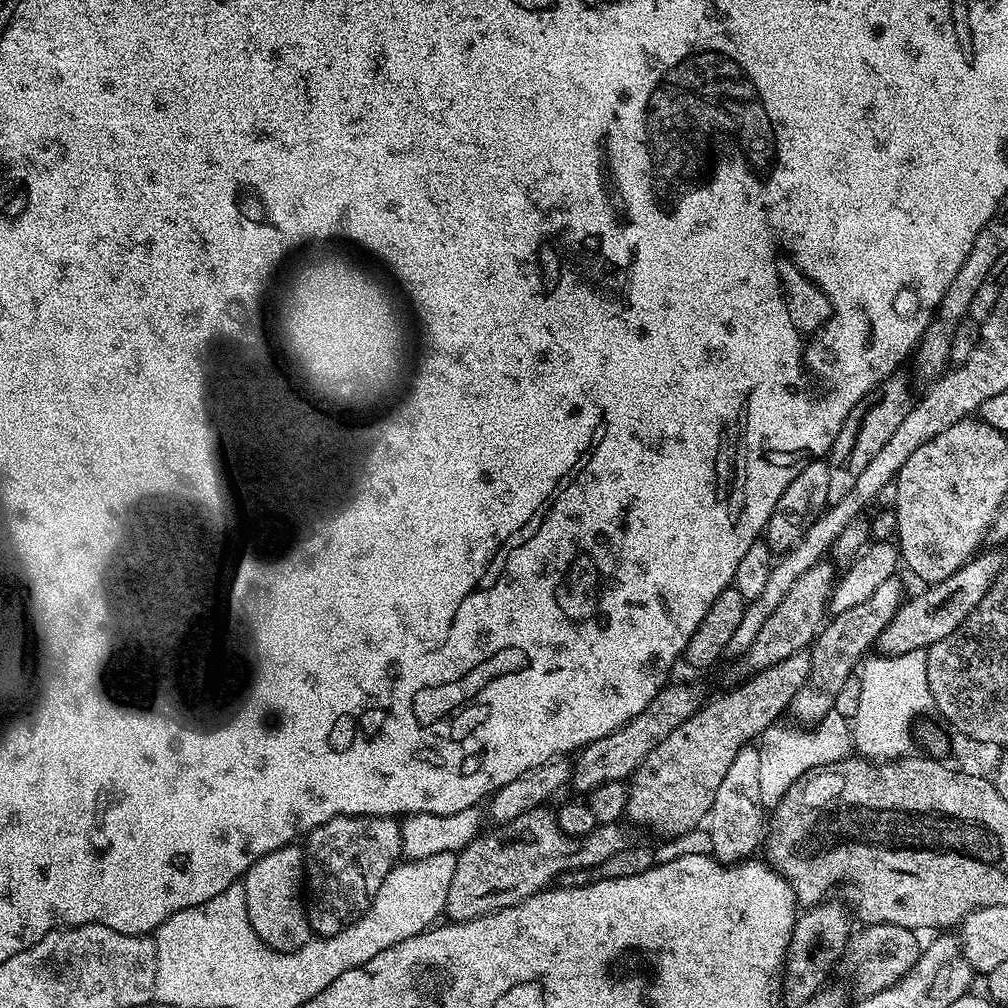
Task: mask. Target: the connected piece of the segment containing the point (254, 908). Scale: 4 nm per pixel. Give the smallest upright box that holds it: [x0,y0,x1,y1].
[242,843,310,952]

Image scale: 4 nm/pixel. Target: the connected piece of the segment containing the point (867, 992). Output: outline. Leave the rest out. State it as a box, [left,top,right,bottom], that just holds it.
[843,924,922,997]

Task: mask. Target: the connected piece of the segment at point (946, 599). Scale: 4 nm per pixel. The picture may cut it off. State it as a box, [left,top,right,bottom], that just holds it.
[878,550,1006,656]

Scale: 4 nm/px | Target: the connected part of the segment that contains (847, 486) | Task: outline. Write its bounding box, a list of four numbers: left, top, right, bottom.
[826,370,914,504]

